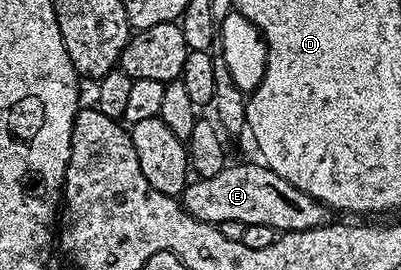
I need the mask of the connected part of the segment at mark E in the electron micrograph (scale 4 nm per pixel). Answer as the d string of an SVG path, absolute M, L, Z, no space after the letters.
M262 162L235 163L223 167L214 177L196 178L183 190L183 208L197 221L220 224L225 221L241 221L249 225L269 225L276 232L312 231L332 222L332 212L323 203L318 203L309 193L289 185L285 177L273 173Z

